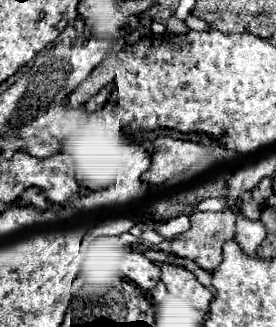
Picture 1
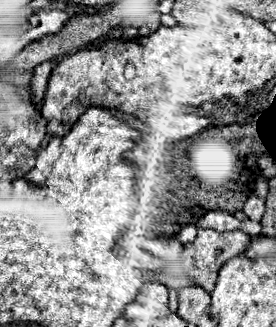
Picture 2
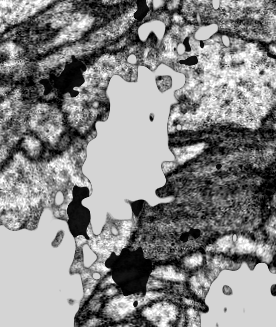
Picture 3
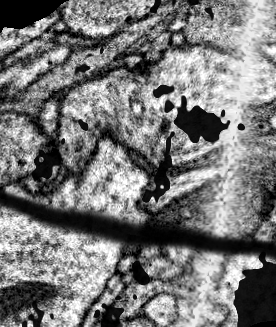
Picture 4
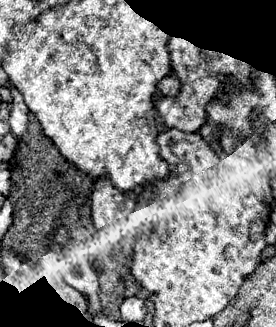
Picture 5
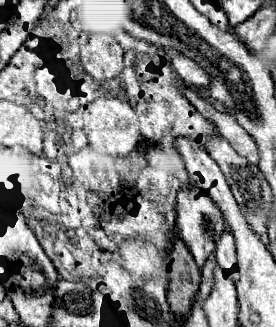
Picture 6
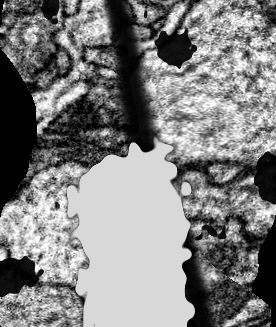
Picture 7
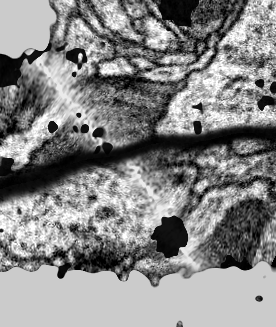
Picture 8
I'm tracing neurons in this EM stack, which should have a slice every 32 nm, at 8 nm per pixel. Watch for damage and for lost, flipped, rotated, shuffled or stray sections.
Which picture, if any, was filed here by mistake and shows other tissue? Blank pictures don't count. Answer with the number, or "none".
6

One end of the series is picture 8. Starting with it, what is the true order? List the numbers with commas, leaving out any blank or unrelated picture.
8, 7, 1, 5, 3, 2, 4

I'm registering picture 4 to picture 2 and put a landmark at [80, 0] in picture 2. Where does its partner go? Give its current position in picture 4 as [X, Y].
[84, 33]

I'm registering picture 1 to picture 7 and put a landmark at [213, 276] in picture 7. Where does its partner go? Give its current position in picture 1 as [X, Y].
[39, 130]

